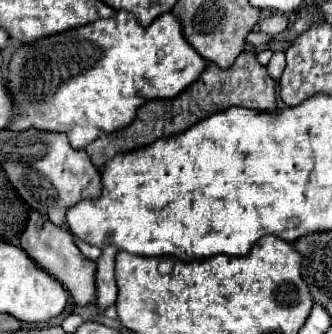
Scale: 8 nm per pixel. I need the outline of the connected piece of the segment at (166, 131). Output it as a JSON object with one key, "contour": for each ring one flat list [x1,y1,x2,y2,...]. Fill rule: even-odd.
{"contour":[[243,51,235,63,227,69,221,69,215,63,207,63,207,67,203,69,203,73,199,75,199,79,195,83,191,83,183,93,179,93,173,99,153,99,143,103,137,109,137,117,123,129,117,129,113,133,101,135,95,141,91,141,85,151,91,157,91,161,103,169,105,161,109,161,113,155,117,153,127,153,131,149,149,145,157,139,163,137,171,137,179,131,189,129,191,125,195,125,197,121,201,121,203,117,217,113,219,109,227,109,233,105,239,107,247,107,247,109,255,109,255,111,273,111,275,109,275,81,269,77,267,69,263,65,259,65,257,57,253,51]]}

